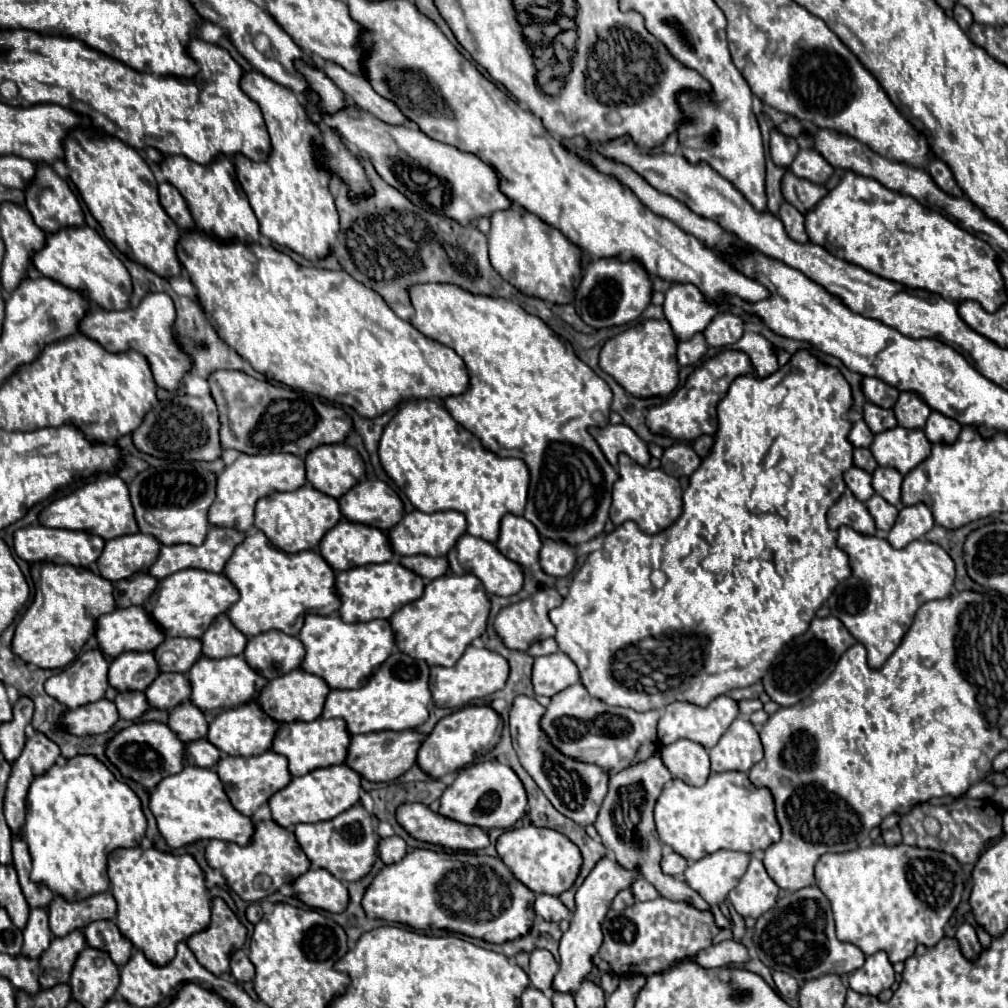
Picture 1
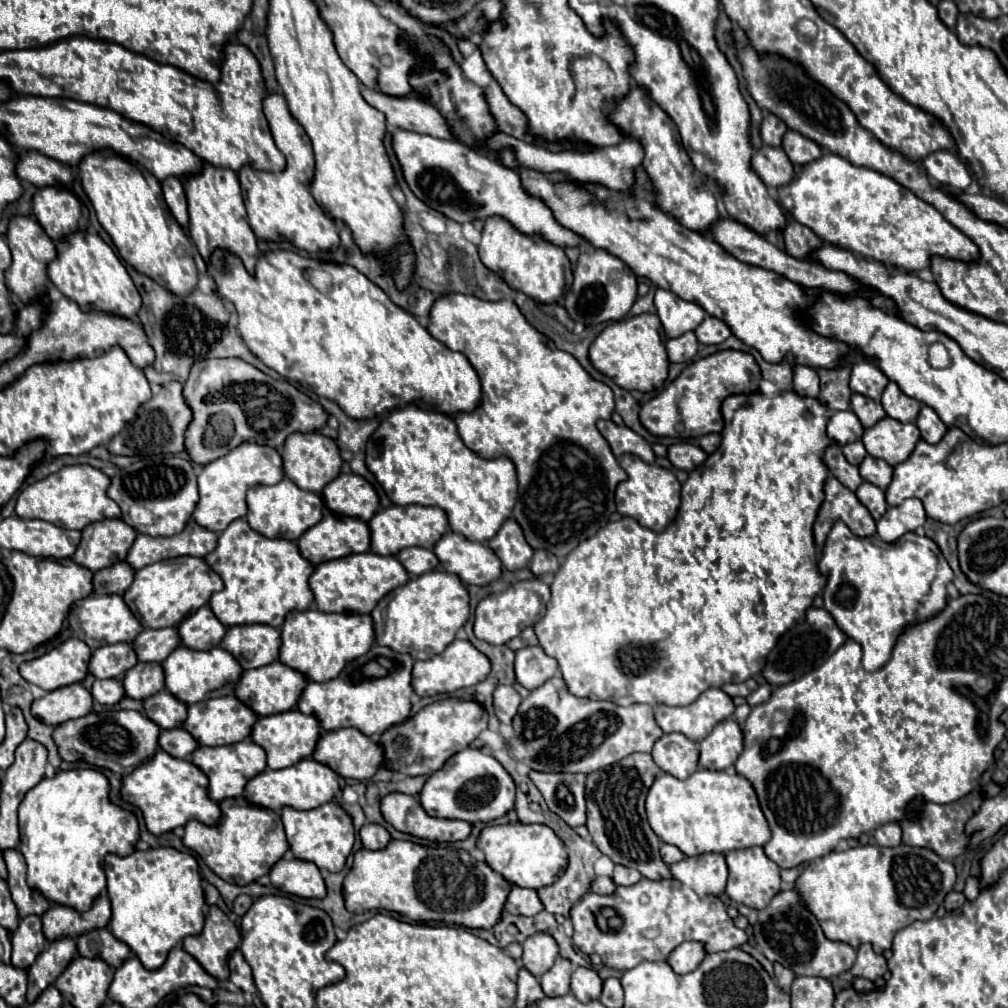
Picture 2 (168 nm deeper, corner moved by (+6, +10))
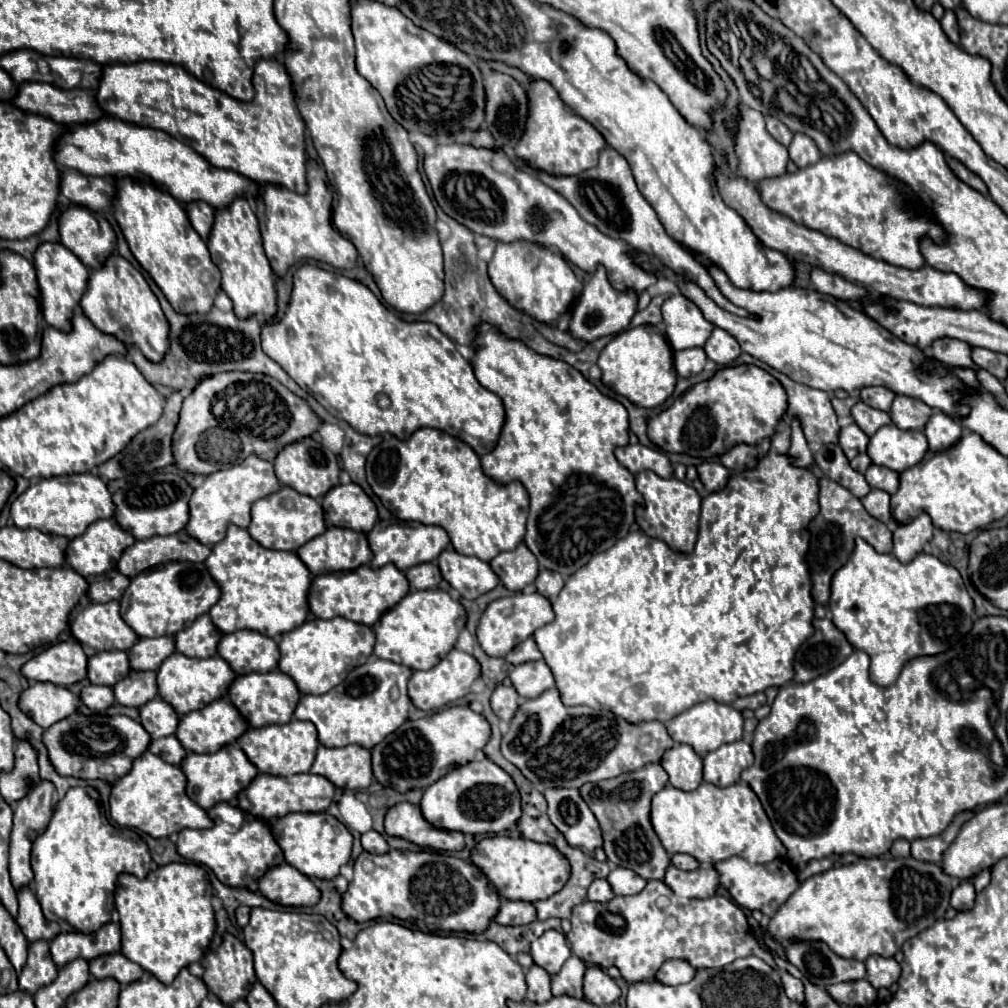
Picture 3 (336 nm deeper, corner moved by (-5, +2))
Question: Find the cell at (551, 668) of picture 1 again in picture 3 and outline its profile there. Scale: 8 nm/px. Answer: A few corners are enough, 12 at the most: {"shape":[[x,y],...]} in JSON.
{"shape":[[545,661],[515,665],[509,679],[525,699],[555,687]]}

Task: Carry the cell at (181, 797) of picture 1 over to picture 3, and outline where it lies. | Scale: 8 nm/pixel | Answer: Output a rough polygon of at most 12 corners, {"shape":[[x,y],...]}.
{"shape":[[145,751],[111,785],[117,825],[209,829],[177,765]]}

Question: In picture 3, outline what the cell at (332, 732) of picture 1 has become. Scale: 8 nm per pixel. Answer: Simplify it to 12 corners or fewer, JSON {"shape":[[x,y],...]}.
{"shape":[[315,725],[247,729],[235,743],[259,773],[307,773]]}

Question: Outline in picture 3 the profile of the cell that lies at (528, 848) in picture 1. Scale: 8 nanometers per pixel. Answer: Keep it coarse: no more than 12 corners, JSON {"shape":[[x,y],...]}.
{"shape":[[487,837],[471,863],[503,899],[541,901],[569,877],[553,845]]}

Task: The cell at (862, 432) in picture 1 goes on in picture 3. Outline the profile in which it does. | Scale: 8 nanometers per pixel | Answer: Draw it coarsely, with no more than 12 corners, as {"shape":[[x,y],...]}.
{"shape":[[855,423],[839,433],[847,459],[865,453],[869,437]]}

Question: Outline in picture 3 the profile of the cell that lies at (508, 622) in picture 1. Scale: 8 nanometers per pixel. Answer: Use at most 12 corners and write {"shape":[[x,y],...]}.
{"shape":[[539,593],[495,599],[483,611],[477,641],[505,657],[551,623]]}

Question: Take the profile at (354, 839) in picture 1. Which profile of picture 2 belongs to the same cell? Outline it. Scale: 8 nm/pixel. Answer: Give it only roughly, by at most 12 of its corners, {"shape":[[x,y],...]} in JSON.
{"shape":[[326,803],[280,811],[290,851],[342,871],[354,847],[352,817]]}

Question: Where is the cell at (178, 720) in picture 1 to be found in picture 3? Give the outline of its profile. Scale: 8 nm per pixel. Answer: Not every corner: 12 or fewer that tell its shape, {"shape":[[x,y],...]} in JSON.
{"shape":[[159,697],[139,707],[153,737],[173,735],[179,715]]}

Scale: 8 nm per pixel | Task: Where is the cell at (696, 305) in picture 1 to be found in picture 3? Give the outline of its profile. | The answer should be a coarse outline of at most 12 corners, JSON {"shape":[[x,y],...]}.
{"shape":[[685,295],[663,303],[673,351],[703,347],[715,327]]}

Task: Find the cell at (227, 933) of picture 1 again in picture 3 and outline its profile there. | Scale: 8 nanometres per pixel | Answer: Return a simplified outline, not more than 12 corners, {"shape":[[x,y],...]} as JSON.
{"shape":[[233,935],[203,957],[203,981],[223,1005],[257,983],[253,953]]}

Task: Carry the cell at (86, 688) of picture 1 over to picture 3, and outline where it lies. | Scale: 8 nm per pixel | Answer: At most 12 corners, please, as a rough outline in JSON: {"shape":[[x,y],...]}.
{"shape":[[77,641],[43,649],[23,665],[33,681],[67,687],[87,677]]}

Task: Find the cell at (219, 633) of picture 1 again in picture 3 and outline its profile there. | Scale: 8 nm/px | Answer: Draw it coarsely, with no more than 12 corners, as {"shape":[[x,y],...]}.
{"shape":[[211,617],[179,631],[175,649],[187,657],[213,657],[221,631]]}

